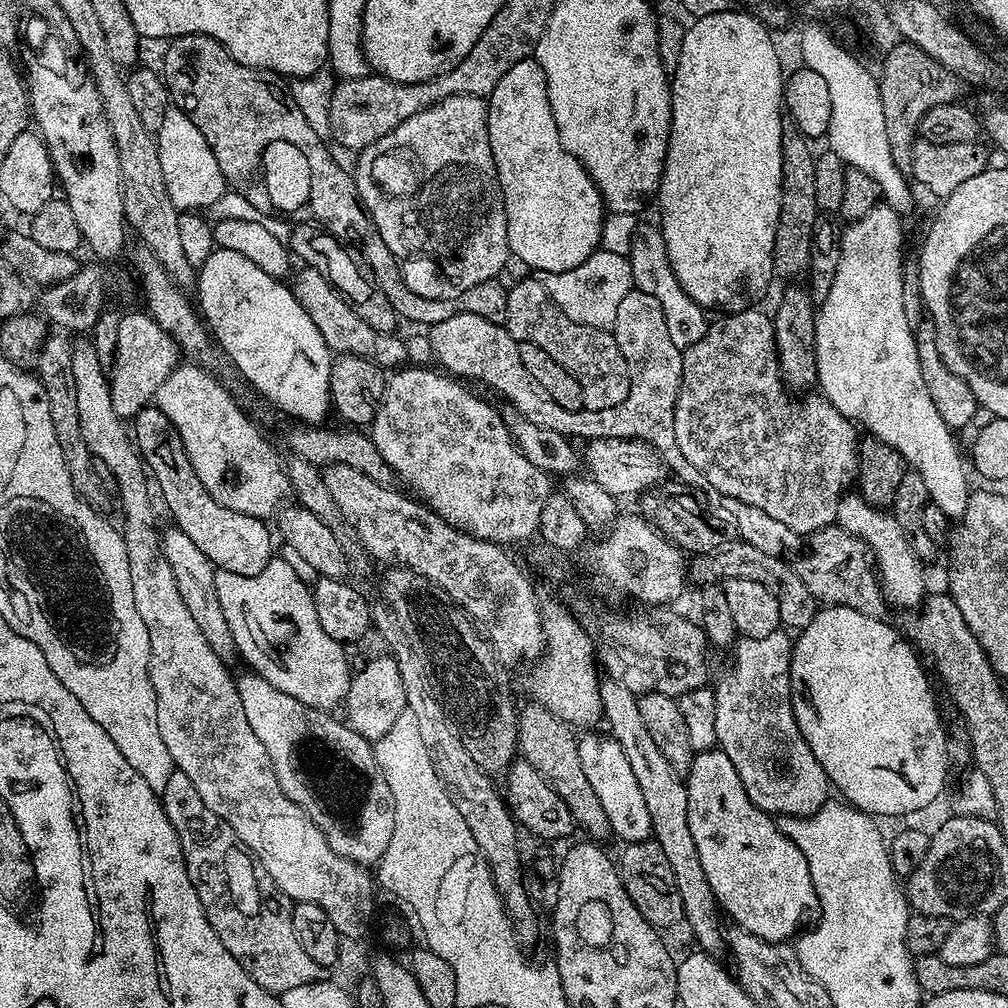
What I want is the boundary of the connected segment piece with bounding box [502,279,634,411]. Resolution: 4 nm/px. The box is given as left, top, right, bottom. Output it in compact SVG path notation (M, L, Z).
M539 279L520 280L513 288L507 289L502 323L518 342L541 348L558 367L565 368L576 379L580 387L579 403L585 409L607 410L630 394L634 376L613 333L606 328L582 326L566 318L566 314L562 314L558 305L549 298Z

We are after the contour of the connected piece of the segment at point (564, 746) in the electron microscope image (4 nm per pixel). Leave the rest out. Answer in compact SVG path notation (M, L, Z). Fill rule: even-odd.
M529 702L524 709L522 707L519 709L516 735L519 755L526 762L530 762L530 766L534 766L534 770L538 770L542 778L546 778L546 782L555 790L558 798L566 802L575 827L585 828L592 835L589 837L592 838L609 835L606 810L602 810L598 796L594 794L586 773L582 771L582 761L578 758L578 746L576 745L577 733L563 720L559 720L548 708L543 708L535 702Z

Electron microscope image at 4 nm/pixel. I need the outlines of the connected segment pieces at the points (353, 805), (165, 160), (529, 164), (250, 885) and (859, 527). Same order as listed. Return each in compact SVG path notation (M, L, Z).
M244 670L241 676L235 677L235 682L246 722L250 722L250 730L254 730L258 742L266 746L278 786L282 786L286 798L297 804L315 822L318 830L322 830L334 854L355 864L379 864L386 846L390 844L390 834L394 834L394 802L370 741L349 728L343 719L335 720L332 717L335 715L327 711L311 708L298 702L298 698L290 698L290 694L282 694L282 690L270 686L270 682L257 672Z
M170 106L166 110L166 118L162 118L162 126L154 136L158 150L158 162L162 162L162 178L166 182L166 194L170 194L170 202L181 213L195 213L216 204L226 193L226 181L218 166L218 158L210 150L206 138L202 138L202 130L190 122L190 118L182 109Z
M529 58L522 62L514 62L502 78L498 78L498 86L486 97L488 105L488 137L490 138L490 154L494 154L494 166L498 170L498 182L504 199L506 210L506 230L508 231L508 251L513 257L516 256L528 268L537 268L540 274L546 272L561 272L562 270L574 270L574 266L582 266L590 254L594 254L600 248L600 235L602 234L602 222L606 215L604 200L600 197L598 186L590 178L590 174L574 158L574 154L567 152L558 138L558 126L554 122L554 110L550 110L550 98L546 90L546 74L542 66L535 58Z
M174 770L166 782L166 790L162 790L158 795L166 818L170 818L170 826L174 826L178 834L186 870L198 894L198 902L202 902L202 910L210 926L214 926L214 934L218 934L218 938L222 938L222 946L226 946L226 950L230 950L230 954L238 958L242 970L246 970L246 974L250 974L250 978L254 978L258 986L273 994L281 994L296 986L306 986L308 983L327 981L330 976L329 969L312 961L307 956L306 950L302 950L298 937L294 935L293 900L285 892L278 890L270 874L266 874L259 860L242 843L238 834L234 834L232 827L222 818L218 818L218 814L214 814L214 810L210 810L206 802L202 802L198 790L194 790L194 782L190 782L186 774Z
M845 494L840 497L836 523L850 534L862 538L862 542L866 542L880 574L880 587L884 590L885 601L891 607L893 604L896 608L916 610L923 605L926 599L922 582L925 565L914 554L910 542L902 534L902 529L891 511L870 506L870 502L866 502L859 494Z

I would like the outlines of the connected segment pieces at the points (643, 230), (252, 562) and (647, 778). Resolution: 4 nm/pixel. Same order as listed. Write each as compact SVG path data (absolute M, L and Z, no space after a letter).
M637 223L634 230L634 242L630 242L630 254L627 257L630 262L634 288L650 294L650 298L655 298L662 306L667 333L670 334L671 341L681 350L694 346L694 342L698 342L698 338L702 338L702 334L706 334L710 320L709 317L704 317L707 316L704 307L698 302L694 302L694 298L690 298L690 294L686 294L686 290L682 290L682 286L670 266L670 258L666 254L666 238L655 223Z
M155 406L143 408L134 417L134 443L140 459L144 461L151 479L160 487L160 496L172 515L171 523L182 530L182 534L190 537L190 542L210 558L210 562L221 572L253 576L274 558L272 552L272 536L268 533L268 524L254 518L250 514L238 514L238 510L226 510L202 486L198 474L194 474L194 466L190 466L190 458L184 449L182 438L162 414L162 410Z
M608 678L600 685L600 697L602 698L602 710L604 711L603 719L608 720L608 728L610 731L611 739L616 740L622 750L626 753L626 758L630 761L630 770L634 770L634 778L638 778L638 786L642 789L642 798L646 798L646 810L650 813L650 822L652 823L652 836L654 837L656 844L662 846L662 854L666 854L666 858L670 862L670 870L674 870L674 882L678 886L678 890L682 894L682 906L684 907L684 920L686 924L692 927L692 936L697 940L699 947L703 951L709 954L716 954L719 948L722 948L722 928L720 932L720 920L716 917L718 913L718 905L714 894L710 890L710 882L706 882L706 870L702 870L702 862L698 862L698 846L694 846L694 837L690 835L690 822L688 821L688 815L686 814L686 783L682 779L681 773L674 770L674 766L670 766L670 762L666 762L666 758L662 758L662 750L658 750L658 745L655 744L654 738L650 738L650 730L646 730L646 722L642 722L642 713L638 710L638 696L637 693L626 690L626 686L622 686L622 682Z

